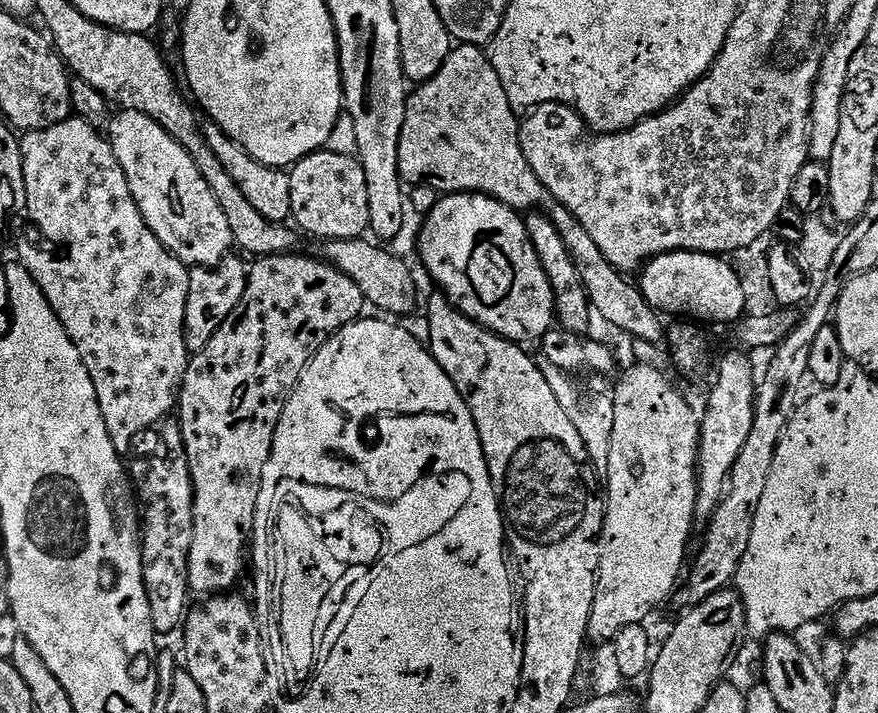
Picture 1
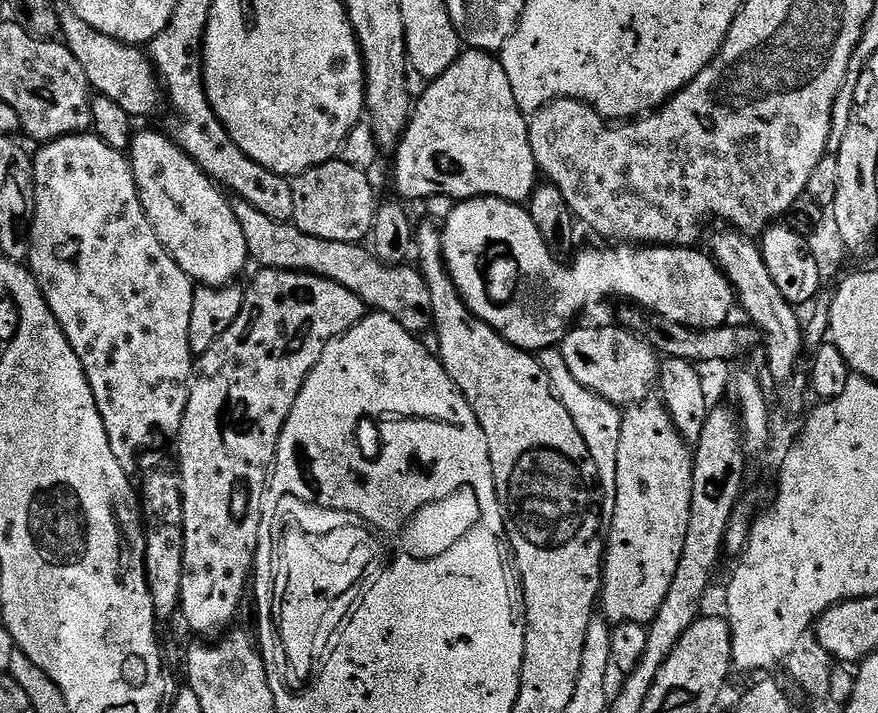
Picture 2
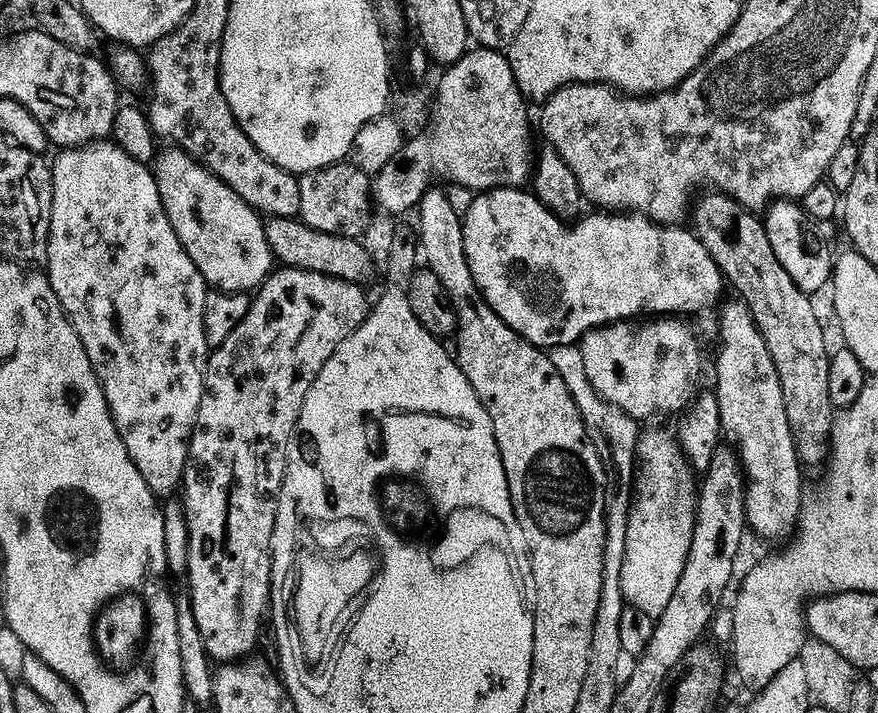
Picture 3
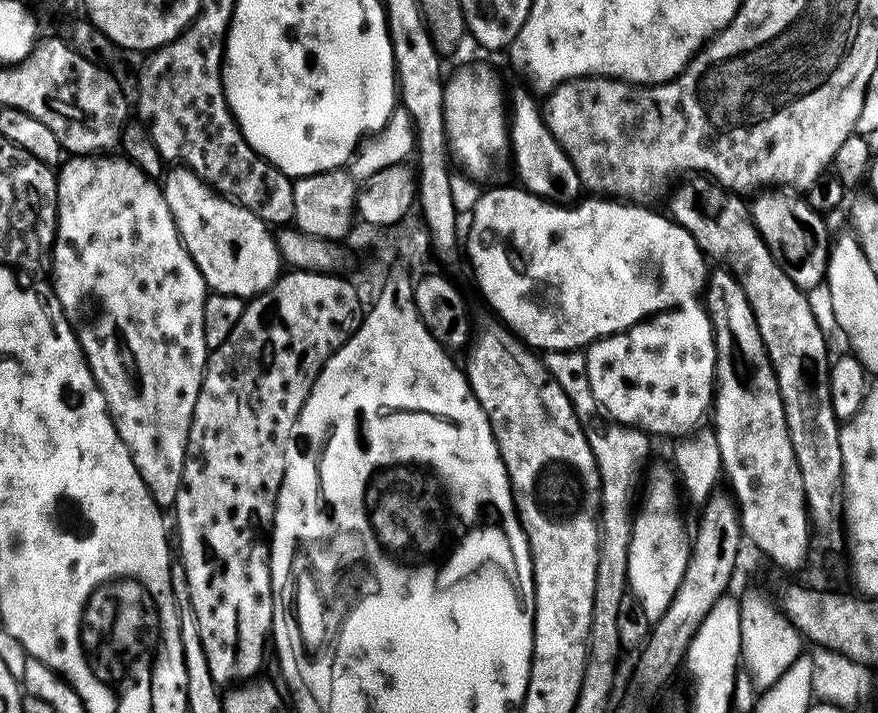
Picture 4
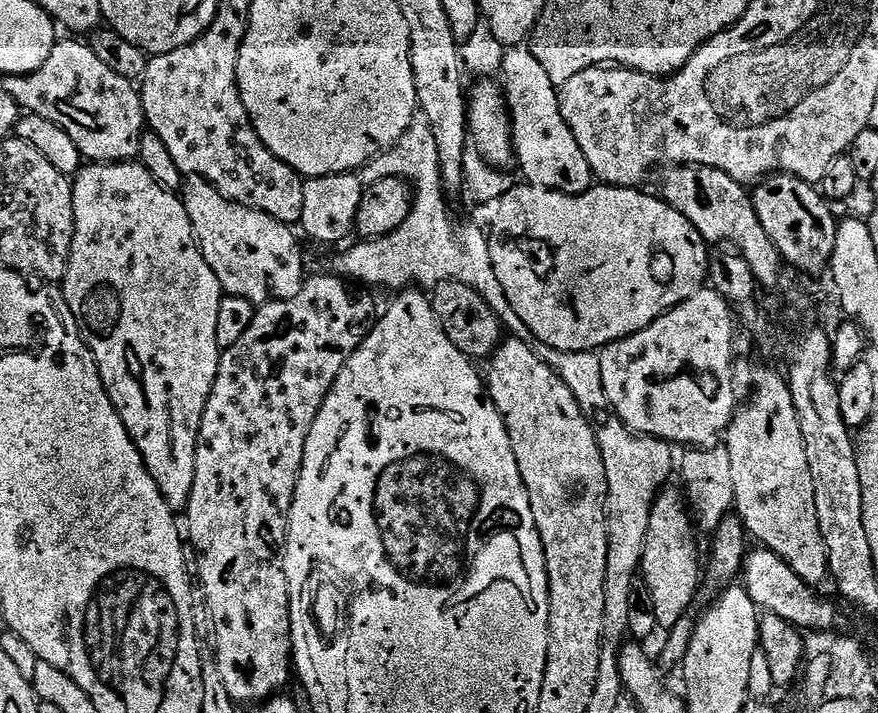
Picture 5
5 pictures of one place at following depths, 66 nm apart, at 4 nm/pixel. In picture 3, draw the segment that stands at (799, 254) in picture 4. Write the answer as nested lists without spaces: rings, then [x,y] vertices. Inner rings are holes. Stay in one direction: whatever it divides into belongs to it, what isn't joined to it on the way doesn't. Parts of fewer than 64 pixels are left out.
[[[777,200],[767,209],[763,221],[766,234],[770,238],[770,246],[774,246],[774,254],[778,262],[782,262],[782,270],[790,274],[794,286],[809,294],[820,292],[823,288],[825,291],[834,275],[834,256],[820,245],[813,221],[809,219],[803,207],[791,200]]]

